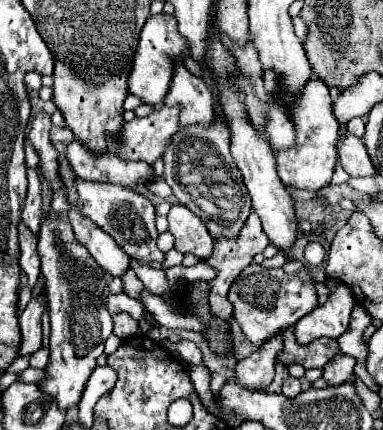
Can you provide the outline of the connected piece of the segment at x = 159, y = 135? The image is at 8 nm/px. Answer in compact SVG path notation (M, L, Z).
M159 106L145 118L133 118L131 122L125 122L125 126L117 134L107 132L107 150L111 154L117 154L123 160L141 160L141 162L153 164L157 158L161 158L167 140L177 130L179 130L179 108Z

